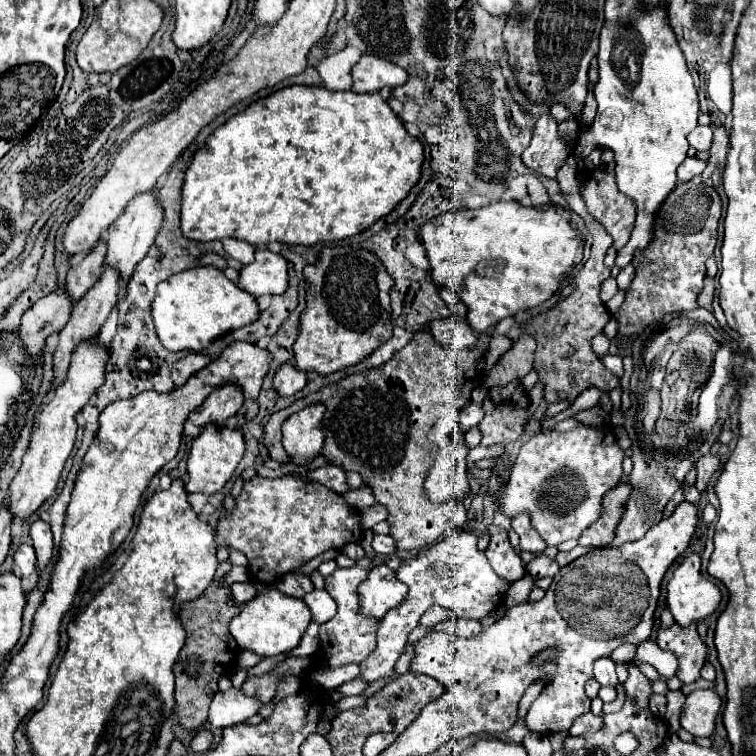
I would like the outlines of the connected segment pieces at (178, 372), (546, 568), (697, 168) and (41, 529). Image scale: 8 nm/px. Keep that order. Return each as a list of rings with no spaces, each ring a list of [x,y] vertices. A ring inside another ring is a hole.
[[[189,353],[183,359],[179,359],[173,365],[173,383],[175,383],[175,387],[181,387],[191,375],[201,371],[209,363],[211,363],[211,357],[203,355],[203,353]]]
[[[535,555],[531,563],[527,563],[527,573],[531,573],[535,579],[541,577],[553,577],[559,571],[559,565],[555,559],[549,559],[545,555]]]
[[[687,157],[687,159],[679,165],[679,169],[677,169],[677,181],[679,181],[679,183],[691,181],[693,177],[701,175],[705,167],[707,167],[707,161],[703,161],[703,159],[699,159],[699,157]]]
[[[41,519],[31,525],[29,535],[31,535],[33,547],[37,553],[37,573],[41,575],[45,571],[45,567],[53,561],[53,535],[51,535],[49,525],[43,523]]]

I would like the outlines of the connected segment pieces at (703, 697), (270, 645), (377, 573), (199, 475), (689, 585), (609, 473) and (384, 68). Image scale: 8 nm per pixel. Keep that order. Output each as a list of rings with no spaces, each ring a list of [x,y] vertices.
[[[697,689],[687,695],[681,727],[695,737],[711,737],[715,731],[715,719],[721,709],[721,699],[713,689]]]
[[[269,587],[259,591],[251,601],[247,601],[241,607],[241,613],[233,617],[229,631],[241,649],[249,649],[257,655],[269,657],[295,649],[309,623],[311,623],[311,611],[303,599],[289,597],[275,587]]]
[[[379,565],[369,571],[369,577],[359,585],[361,609],[369,617],[381,619],[389,609],[397,607],[405,599],[405,583],[397,581],[395,571],[387,565]]]
[[[209,423],[203,427],[201,435],[195,437],[191,445],[191,457],[187,461],[187,493],[217,493],[225,487],[225,483],[231,479],[237,463],[243,459],[245,453],[245,443],[243,443],[243,433],[241,429],[227,429],[219,427],[215,423]]]
[[[695,553],[687,555],[681,565],[677,565],[671,581],[667,583],[667,605],[681,627],[709,619],[719,609],[721,597],[721,589],[701,573],[701,559]]]
[[[579,427],[567,433],[537,433],[519,451],[509,481],[497,491],[505,515],[529,511],[533,527],[547,545],[557,547],[567,539],[579,539],[601,513],[601,499],[607,489],[615,487],[621,477],[623,449],[617,445],[613,431],[607,427]]]
[[[363,55],[351,73],[353,73],[353,91],[357,91],[357,93],[353,93],[353,91],[329,91],[325,87],[289,85],[289,87],[283,87],[283,89],[251,103],[243,113],[231,117],[225,125],[217,127],[205,139],[203,147],[195,153],[195,157],[185,173],[185,183],[181,189],[181,233],[183,233],[183,237],[195,239],[195,241],[213,241],[213,239],[235,237],[235,239],[243,239],[251,245],[267,245],[271,241],[289,243],[289,245],[315,245],[317,241],[339,241],[339,239],[351,237],[355,233],[361,233],[367,227],[371,227],[377,219],[391,213],[395,209],[395,205],[401,199],[405,199],[409,189],[421,177],[423,145],[417,137],[407,133],[401,119],[391,111],[391,107],[381,99],[381,95],[373,93],[373,91],[379,91],[385,85],[389,85],[389,87],[403,85],[407,81],[407,73],[399,65],[385,61],[377,55]]]

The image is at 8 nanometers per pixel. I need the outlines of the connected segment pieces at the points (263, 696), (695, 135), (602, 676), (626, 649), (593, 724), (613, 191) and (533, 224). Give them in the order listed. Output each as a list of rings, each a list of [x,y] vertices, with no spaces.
[[[265,673],[261,677],[247,677],[241,691],[249,697],[257,697],[263,705],[267,705],[275,695],[277,681],[279,681],[279,677],[273,675],[273,673]]]
[[[697,127],[687,135],[687,139],[689,139],[689,145],[695,147],[697,151],[709,151],[713,141],[713,131],[711,127]]]
[[[609,657],[595,661],[593,673],[595,673],[595,679],[599,681],[599,685],[611,685],[611,687],[619,685],[619,679],[615,673],[615,663]]]
[[[621,645],[611,653],[611,659],[615,663],[629,663],[635,657],[635,649],[637,649],[635,645]]]
[[[585,713],[585,715],[581,715],[581,717],[573,723],[573,727],[569,729],[569,733],[571,733],[571,735],[595,733],[597,729],[601,729],[601,725],[603,725],[603,717],[597,717],[597,715],[593,715],[593,713]]]
[[[585,169],[579,185],[579,193],[587,205],[587,211],[593,219],[597,219],[605,231],[613,237],[613,247],[615,251],[621,249],[629,241],[629,233],[633,231],[633,221],[635,221],[635,209],[633,201],[629,201],[621,191],[617,189],[617,181],[613,177],[613,171],[605,169]]]
[[[499,201],[481,209],[447,211],[427,221],[417,237],[425,245],[431,277],[461,297],[467,305],[467,321],[475,333],[483,333],[501,319],[547,301],[559,289],[563,277],[583,259],[583,239],[551,203],[543,207],[523,207],[517,201]]]

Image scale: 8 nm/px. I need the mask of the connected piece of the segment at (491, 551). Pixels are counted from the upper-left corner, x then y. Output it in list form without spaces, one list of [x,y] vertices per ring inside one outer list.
[[[491,523],[487,527],[487,533],[489,533],[489,547],[487,547],[485,555],[491,563],[491,567],[495,569],[495,573],[509,581],[521,579],[525,575],[525,565],[523,565],[519,553],[509,543],[507,531],[503,527],[497,527]]]

